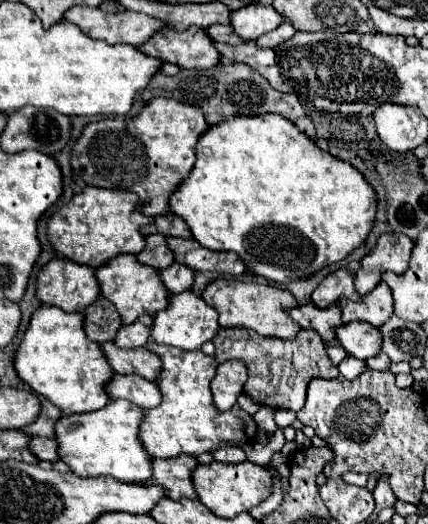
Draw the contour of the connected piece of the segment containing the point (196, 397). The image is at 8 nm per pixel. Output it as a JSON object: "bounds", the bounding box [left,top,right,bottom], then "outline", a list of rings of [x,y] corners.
{"bounds":[140,343,250,459],"outline":[[[146,343],[156,351],[164,363],[164,375],[160,375],[158,387],[162,391],[162,405],[144,413],[140,439],[144,449],[154,459],[172,459],[182,453],[198,457],[202,453],[214,453],[220,447],[242,447],[250,441],[246,415],[240,405],[230,411],[220,411],[214,405],[210,381],[216,375],[218,361],[202,351],[180,351],[176,347],[160,347],[158,343]]]}

